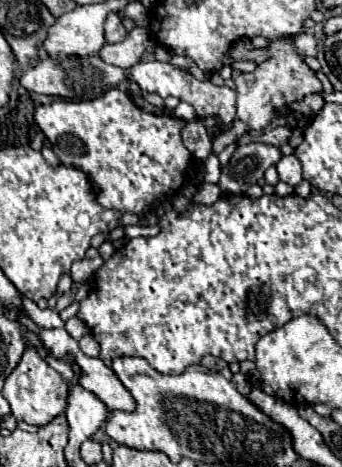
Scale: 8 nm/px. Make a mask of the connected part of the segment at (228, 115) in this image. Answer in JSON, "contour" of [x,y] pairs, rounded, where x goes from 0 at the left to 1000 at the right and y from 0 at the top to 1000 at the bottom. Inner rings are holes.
{"contour":[[[456,128],[450,133],[404,133],[404,137],[392,137],[374,150],[374,167],[386,176],[398,176],[421,197],[456,197],[474,210],[515,206],[515,210],[561,223],[567,236],[573,236],[573,248],[585,257],[637,248],[643,253],[643,266],[626,274],[626,287],[643,287],[690,253],[690,197],[678,188],[667,188],[667,184],[626,184],[614,171],[585,176],[556,154],[526,150],[526,146],[503,141],[503,137],[480,137],[480,133],[456,133]]]}

